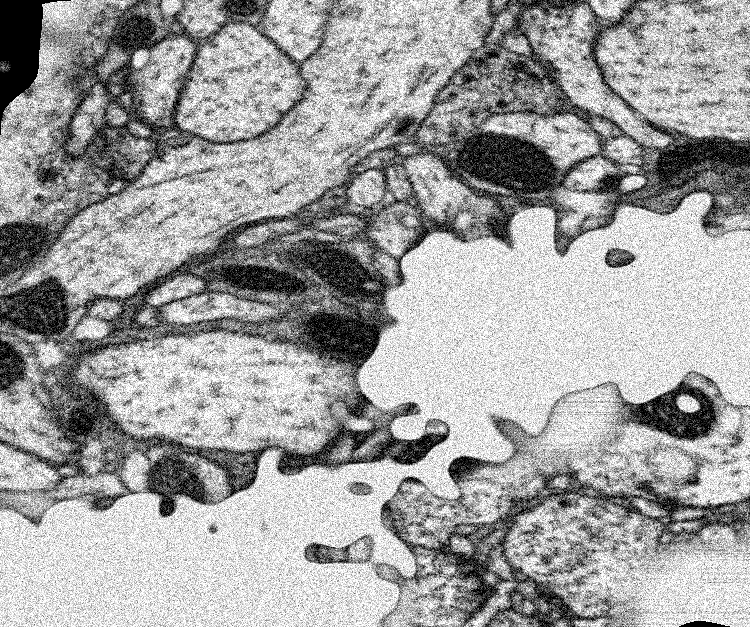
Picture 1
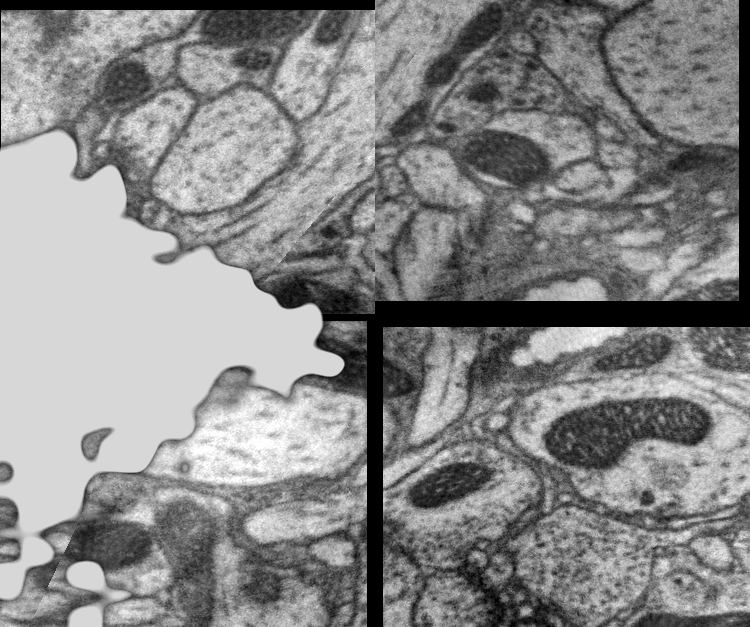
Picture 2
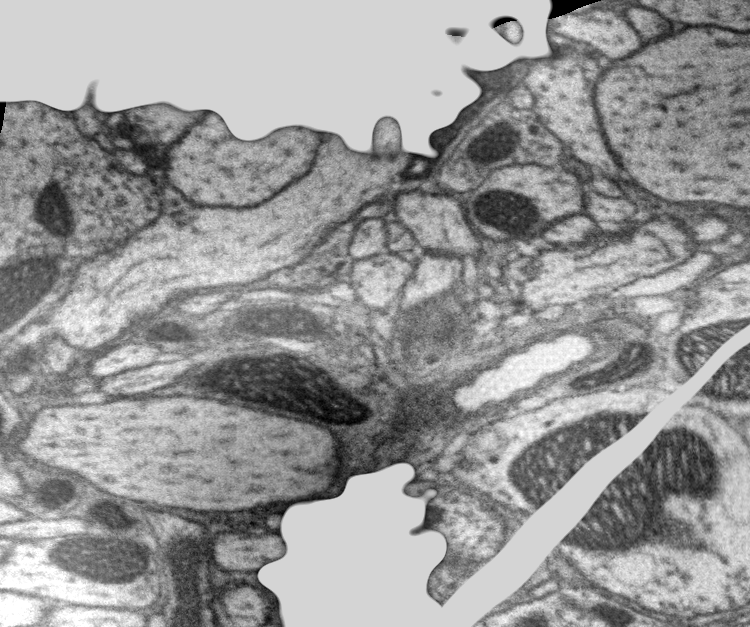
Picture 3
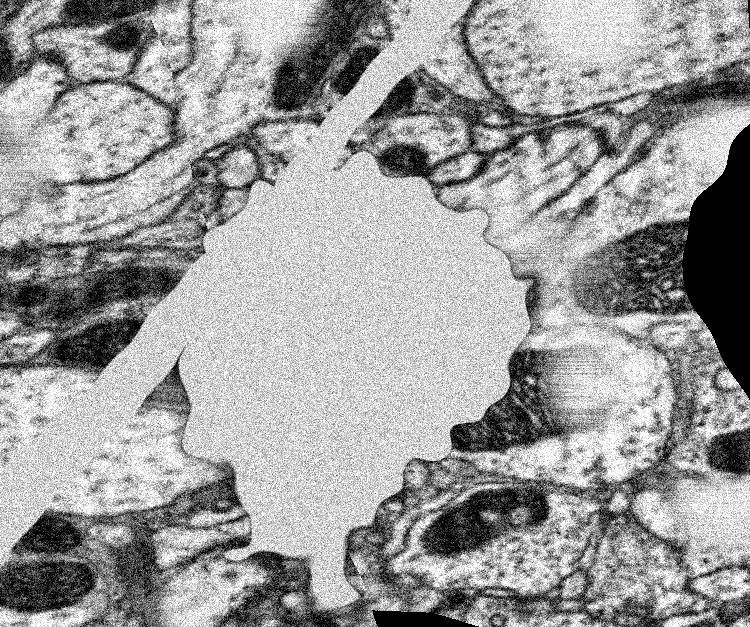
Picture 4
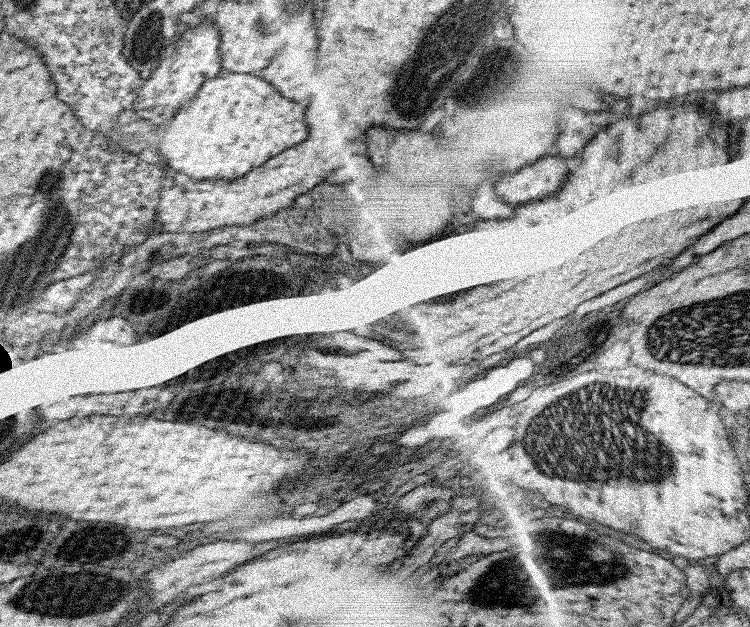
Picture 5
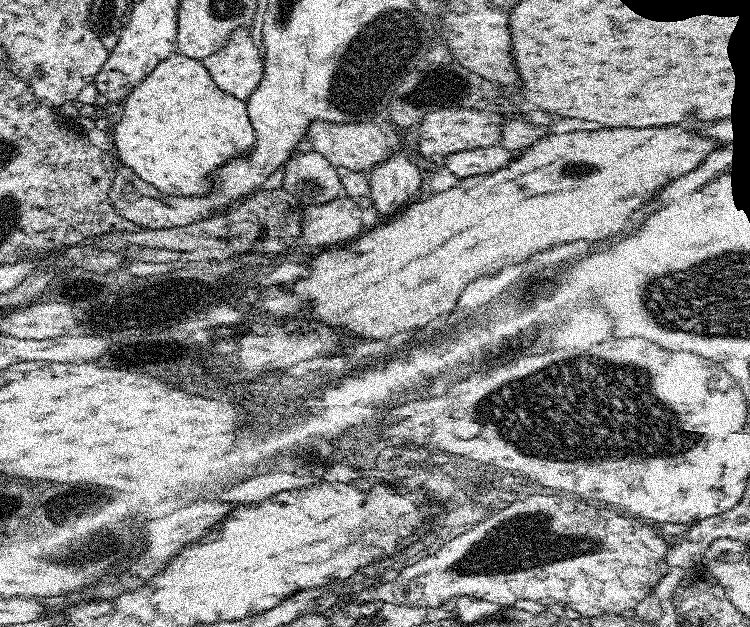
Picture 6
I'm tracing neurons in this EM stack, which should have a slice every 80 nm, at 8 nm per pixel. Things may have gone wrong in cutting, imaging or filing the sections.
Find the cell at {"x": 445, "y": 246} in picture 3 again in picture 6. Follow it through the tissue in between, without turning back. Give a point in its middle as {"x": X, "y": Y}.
{"x": 355, "y": 146}

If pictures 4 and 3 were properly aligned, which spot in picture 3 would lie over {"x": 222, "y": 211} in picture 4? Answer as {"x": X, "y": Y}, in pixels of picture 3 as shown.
{"x": 348, "y": 278}

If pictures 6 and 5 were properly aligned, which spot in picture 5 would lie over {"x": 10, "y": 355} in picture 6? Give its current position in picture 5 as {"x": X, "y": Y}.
{"x": 60, "y": 408}

